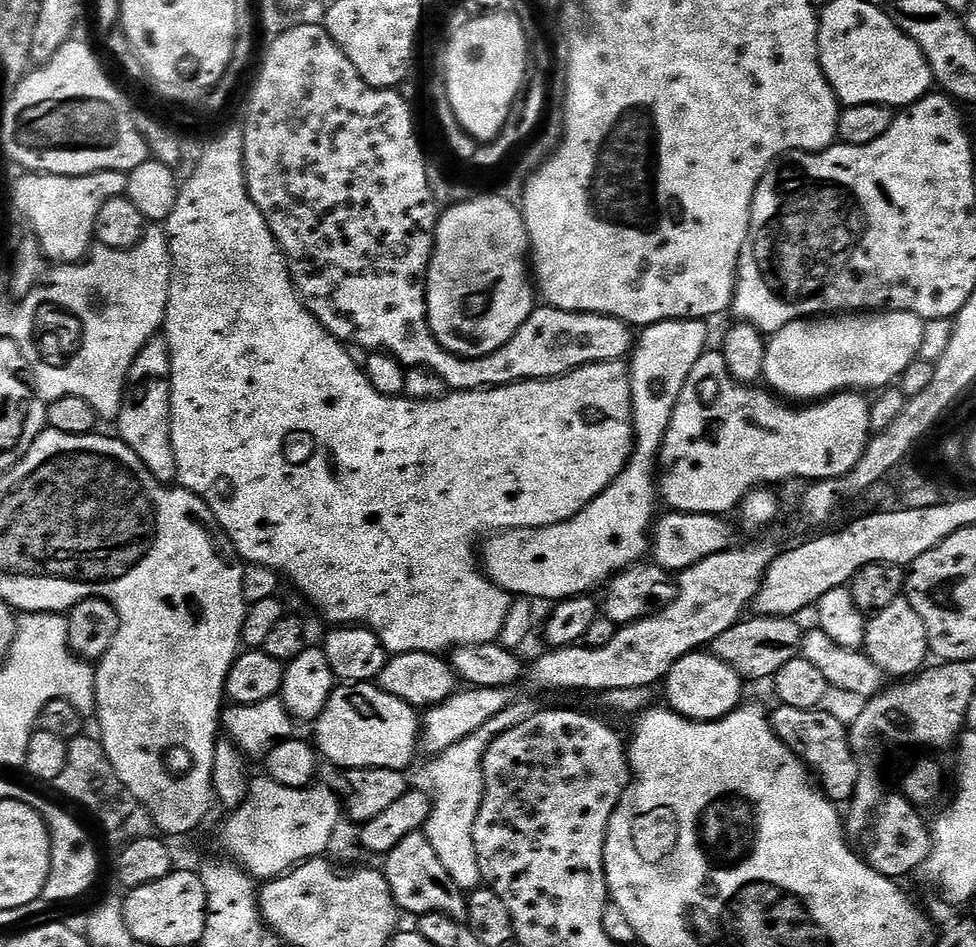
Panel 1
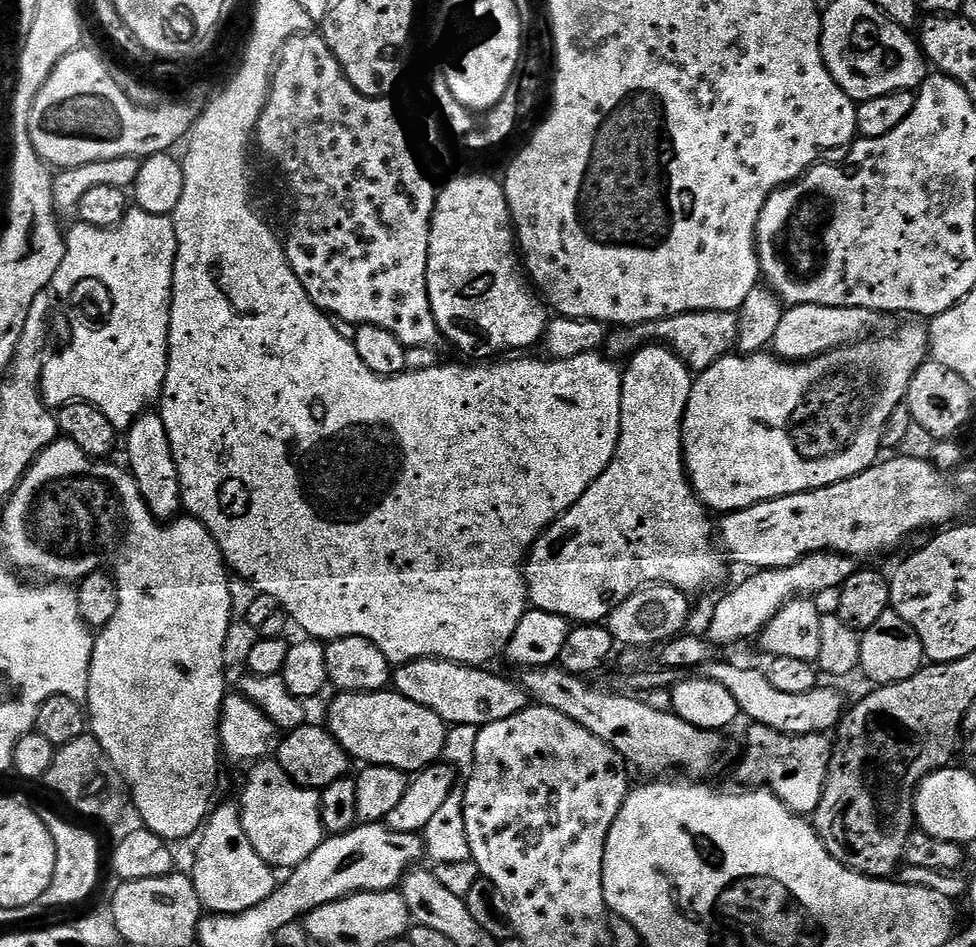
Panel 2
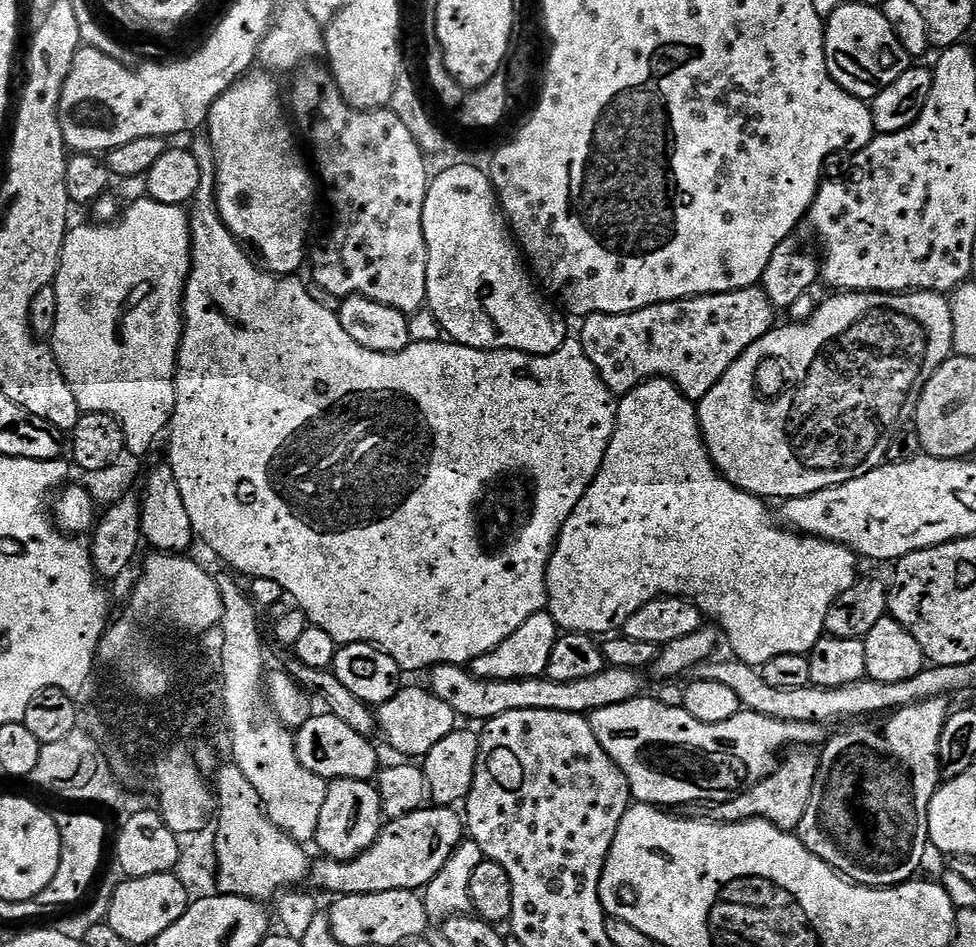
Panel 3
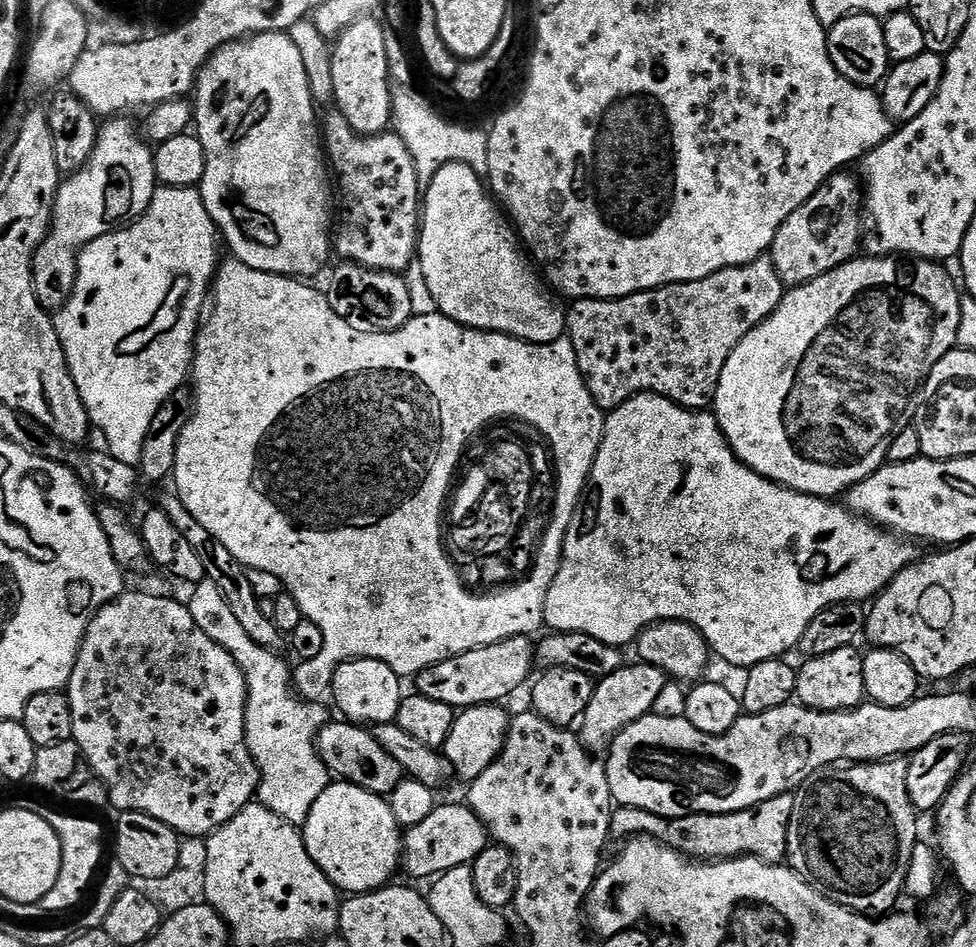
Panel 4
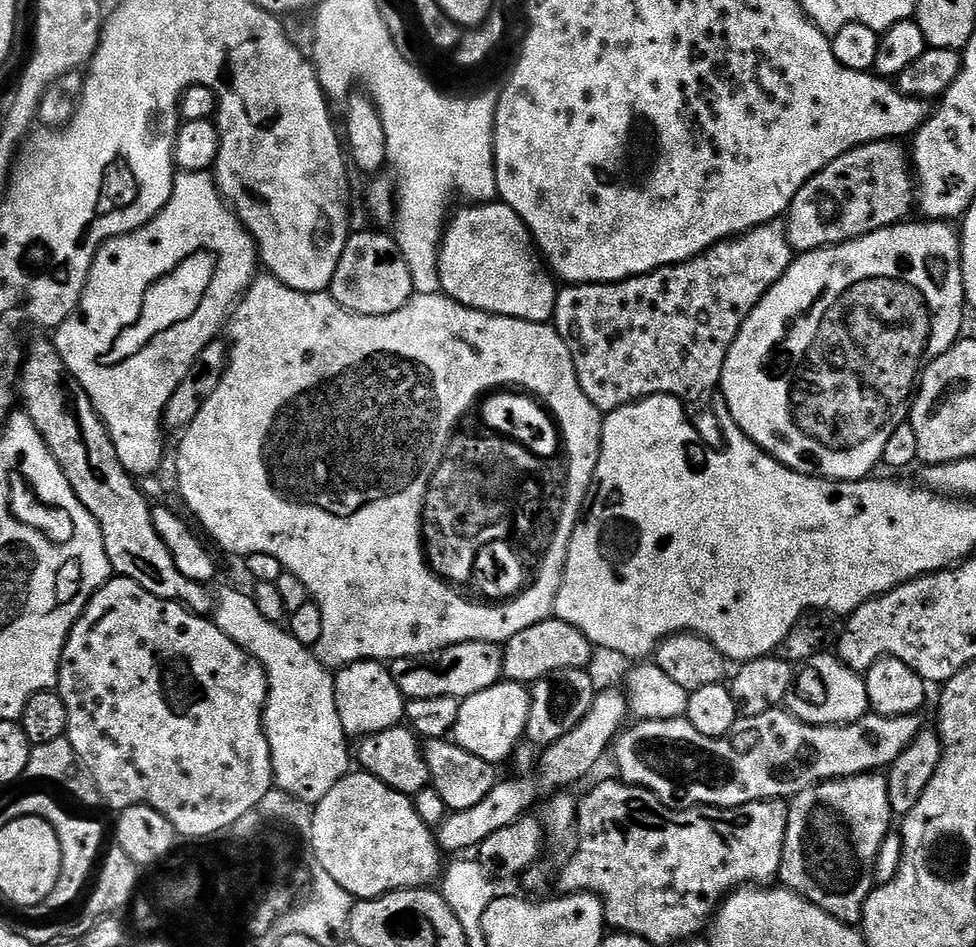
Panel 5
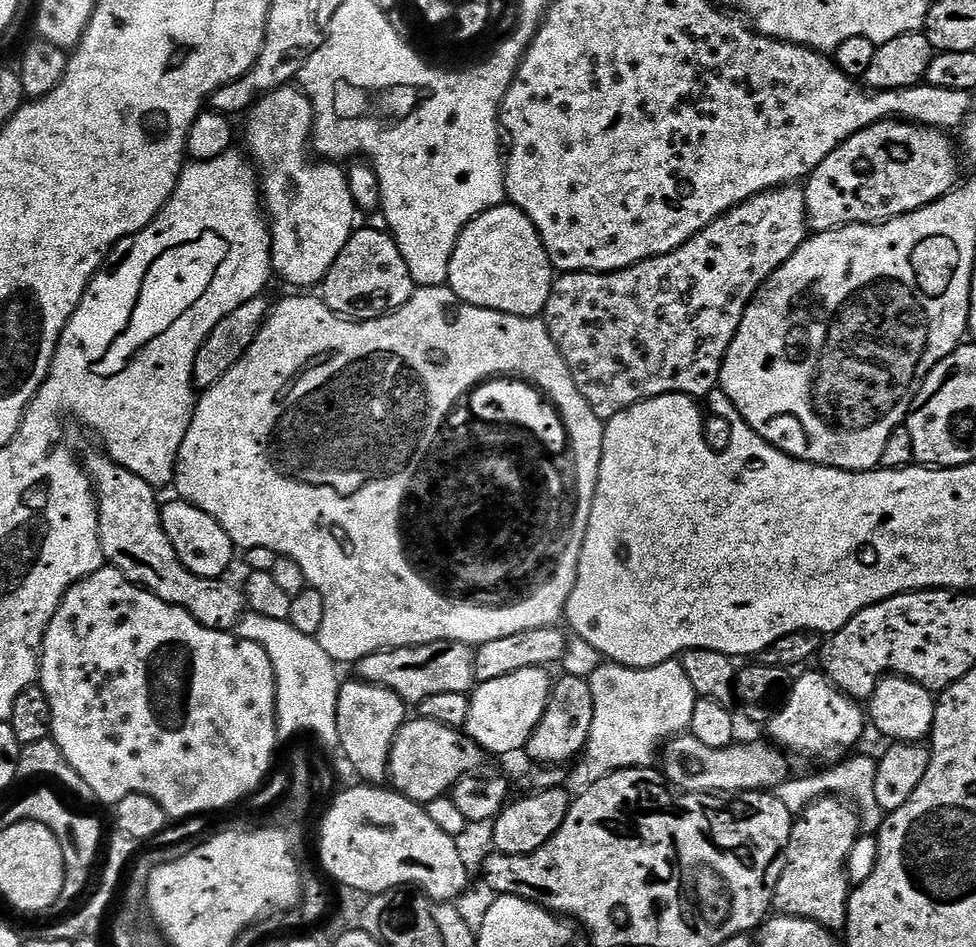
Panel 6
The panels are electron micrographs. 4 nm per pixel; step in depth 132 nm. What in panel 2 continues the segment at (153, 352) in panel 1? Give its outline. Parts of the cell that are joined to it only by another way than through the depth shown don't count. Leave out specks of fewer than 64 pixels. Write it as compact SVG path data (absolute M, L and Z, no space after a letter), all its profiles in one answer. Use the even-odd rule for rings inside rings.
M149 410L139 416L126 429L126 436L128 436L126 467L138 482L138 490L142 490L142 498L146 506L161 522L173 519L182 508L180 479L178 478L178 466L174 462L174 454L170 450L170 438L166 434L166 426L162 422L159 411Z

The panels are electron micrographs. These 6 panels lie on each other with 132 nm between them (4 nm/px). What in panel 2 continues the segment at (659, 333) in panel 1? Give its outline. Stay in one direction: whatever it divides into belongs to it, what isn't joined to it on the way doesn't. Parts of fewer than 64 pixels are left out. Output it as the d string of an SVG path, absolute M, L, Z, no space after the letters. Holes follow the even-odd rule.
M667 346L641 347L628 362L628 369L625 367L622 372L624 385L622 386L622 410L620 411L620 437L610 466L606 466L604 473L585 490L582 498L578 498L578 502L574 502L574 506L567 508L553 524L541 532L535 544L532 545L523 567L524 580L528 584L529 601L535 607L541 608L543 612L558 614L577 625L607 621L608 615L615 608L622 606L622 602L626 602L630 594L634 594L645 584L673 584L676 588L681 588L683 592L695 594L699 588L704 588L707 584L716 584L724 576L726 560L721 549L714 543L714 524L708 521L709 509L700 503L695 492L692 491L692 483L688 480L688 469L684 466L684 439L680 436L680 430L682 418L688 409L693 373L688 365Z

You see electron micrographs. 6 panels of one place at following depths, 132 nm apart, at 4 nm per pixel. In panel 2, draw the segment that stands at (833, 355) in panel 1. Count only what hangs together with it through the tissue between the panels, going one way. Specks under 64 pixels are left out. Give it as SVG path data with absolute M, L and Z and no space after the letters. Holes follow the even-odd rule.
M793 304L785 311L784 317L778 322L778 334L774 334L770 348L782 360L789 362L810 360L814 356L829 352L832 348L839 348L842 344L850 344L869 337L872 333L881 329L879 327L882 320L884 318L881 313L865 308L835 308L834 306L818 306L817 304Z

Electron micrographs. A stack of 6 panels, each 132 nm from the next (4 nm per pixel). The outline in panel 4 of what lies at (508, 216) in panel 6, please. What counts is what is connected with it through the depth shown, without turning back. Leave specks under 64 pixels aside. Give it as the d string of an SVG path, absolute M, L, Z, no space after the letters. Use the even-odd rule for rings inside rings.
M447 164L434 174L432 180L427 181L422 192L418 263L422 266L426 286L430 286L430 294L434 294L434 302L441 316L449 316L467 328L501 332L516 336L519 340L528 340L531 344L549 344L565 335L565 305L560 305L561 301L546 287L537 269L530 263L507 215L490 195L481 173L470 166Z

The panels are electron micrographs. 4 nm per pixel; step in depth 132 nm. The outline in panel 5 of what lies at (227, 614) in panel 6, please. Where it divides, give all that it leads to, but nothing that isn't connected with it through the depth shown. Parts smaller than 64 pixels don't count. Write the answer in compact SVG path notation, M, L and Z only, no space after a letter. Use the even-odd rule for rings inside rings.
M51 339L48 340L36 340L32 345L27 345L24 358L22 361L22 367L18 373L18 400L24 403L24 408L28 411L28 416L32 419L31 427L37 432L40 437L46 442L46 446L50 450L50 454L56 460L56 466L59 472L59 475L64 475L62 477L63 483L68 484L72 487L72 495L74 497L75 503L81 504L93 518L96 519L96 527L98 529L98 539L106 546L106 554L110 558L112 563L112 571L117 576L125 576L130 578L134 582L138 582L138 586L142 586L142 590L146 590L150 594L154 594L158 598L163 600L172 600L175 604L180 604L182 607L188 609L190 612L196 613L197 616L207 617L211 613L214 607L214 596L209 589L203 584L194 582L190 578L186 578L178 570L178 566L174 566L174 558L170 554L170 550L166 550L166 546L162 542L162 538L158 534L158 530L154 526L152 521L152 509L153 505L149 502L149 499L144 496L140 491L137 483L133 480L133 477L128 475L128 471L122 466L122 462L118 458L118 454L114 450L114 442L110 438L108 433L108 427L100 421L100 416L94 410L94 406L91 402L88 401L88 396L80 391L79 387L74 383L71 376L68 374L68 369L65 368L62 358L58 354L55 343Z

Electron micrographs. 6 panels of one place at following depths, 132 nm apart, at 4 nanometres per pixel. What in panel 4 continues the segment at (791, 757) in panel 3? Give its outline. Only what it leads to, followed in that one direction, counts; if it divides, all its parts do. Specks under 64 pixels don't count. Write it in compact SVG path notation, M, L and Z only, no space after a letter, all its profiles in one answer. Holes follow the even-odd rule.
M789 794L787 796L775 796L772 800L767 800L741 812L683 816L681 820L668 820L664 816L650 814L646 810L620 806L612 813L612 836L616 838L618 836L624 836L623 838L651 836L653 840L669 845L689 858L699 858L704 862L719 862L725 858L750 855L756 857L757 860L766 860L769 864L778 864L788 854L788 827L790 826L790 818L794 814L795 805L796 796Z

